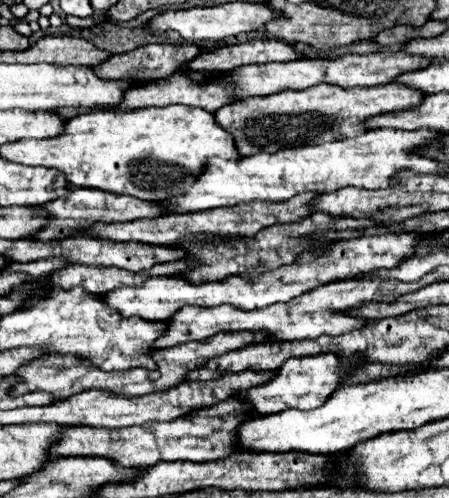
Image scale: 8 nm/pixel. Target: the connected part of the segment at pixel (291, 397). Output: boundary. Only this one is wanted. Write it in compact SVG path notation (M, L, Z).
M320 354L320 356L308 356L308 358L288 358L272 380L266 384L260 384L256 388L250 388L248 392L238 392L234 398L240 402L246 402L252 406L254 414L268 416L278 414L290 408L298 410L312 410L326 402L326 398L334 392L334 388L340 384L344 376L352 370L350 364L344 364L344 360L336 358L334 354Z

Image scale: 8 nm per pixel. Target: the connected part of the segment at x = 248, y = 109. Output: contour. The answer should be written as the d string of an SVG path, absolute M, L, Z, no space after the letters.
M318 84L308 90L284 90L280 94L248 98L228 104L214 114L214 120L234 136L240 156L252 156L258 152L276 152L280 148L324 144L330 140L358 136L366 130L362 128L362 122L368 116L408 110L418 106L422 98L424 96L420 92L402 84L384 84L350 90L330 84Z

